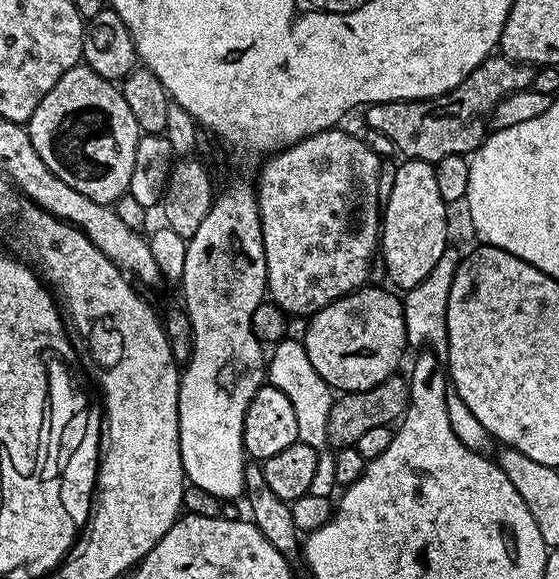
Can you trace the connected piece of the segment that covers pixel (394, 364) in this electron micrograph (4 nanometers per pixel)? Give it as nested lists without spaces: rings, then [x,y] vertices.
[[[373,284],[365,285],[359,290],[353,290],[351,294],[334,300],[326,308],[322,308],[317,314],[311,315],[308,331],[302,335],[302,341],[306,352],[310,356],[310,364],[326,380],[328,385],[336,392],[353,394],[359,390],[369,390],[378,384],[382,384],[397,373],[400,361],[404,358],[404,350],[408,346],[406,336],[406,324],[404,323],[404,303],[399,297],[391,294],[393,291],[379,290]]]

